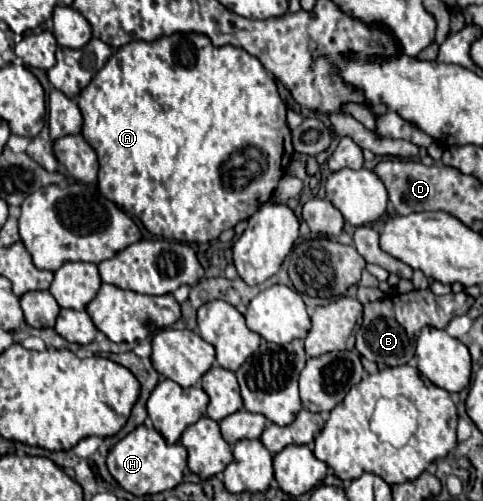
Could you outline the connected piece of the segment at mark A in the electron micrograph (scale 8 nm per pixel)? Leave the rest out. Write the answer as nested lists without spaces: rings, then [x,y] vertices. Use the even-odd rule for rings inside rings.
[[[178,32],[172,36],[160,36],[152,42],[134,40],[118,48],[116,54],[110,56],[106,66],[92,78],[92,82],[80,92],[78,106],[84,116],[82,136],[88,140],[88,144],[96,150],[100,172],[98,172],[98,188],[112,200],[116,206],[120,206],[130,216],[138,218],[148,232],[154,236],[176,240],[184,244],[202,244],[216,240],[220,232],[234,228],[238,222],[248,220],[274,192],[280,178],[286,174],[290,166],[290,158],[294,154],[292,142],[290,142],[290,128],[286,124],[286,106],[278,94],[276,80],[266,72],[266,68],[260,64],[256,56],[250,56],[246,50],[236,46],[220,46],[216,48],[206,34],[196,32]]]

